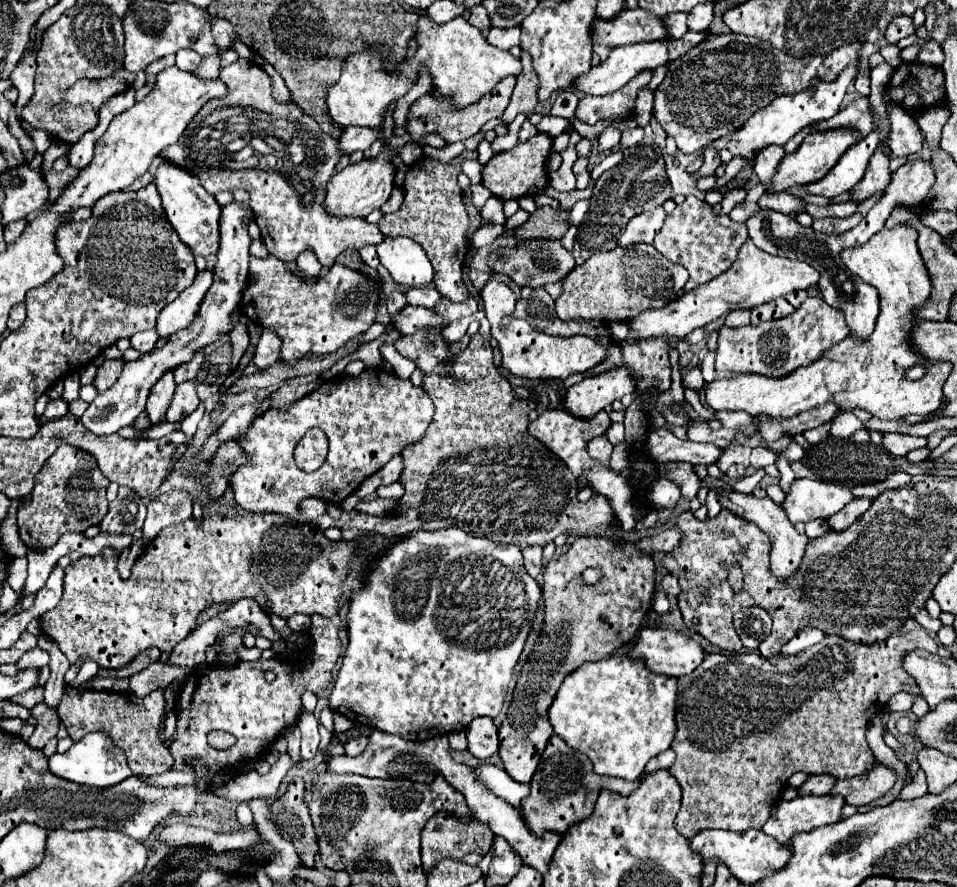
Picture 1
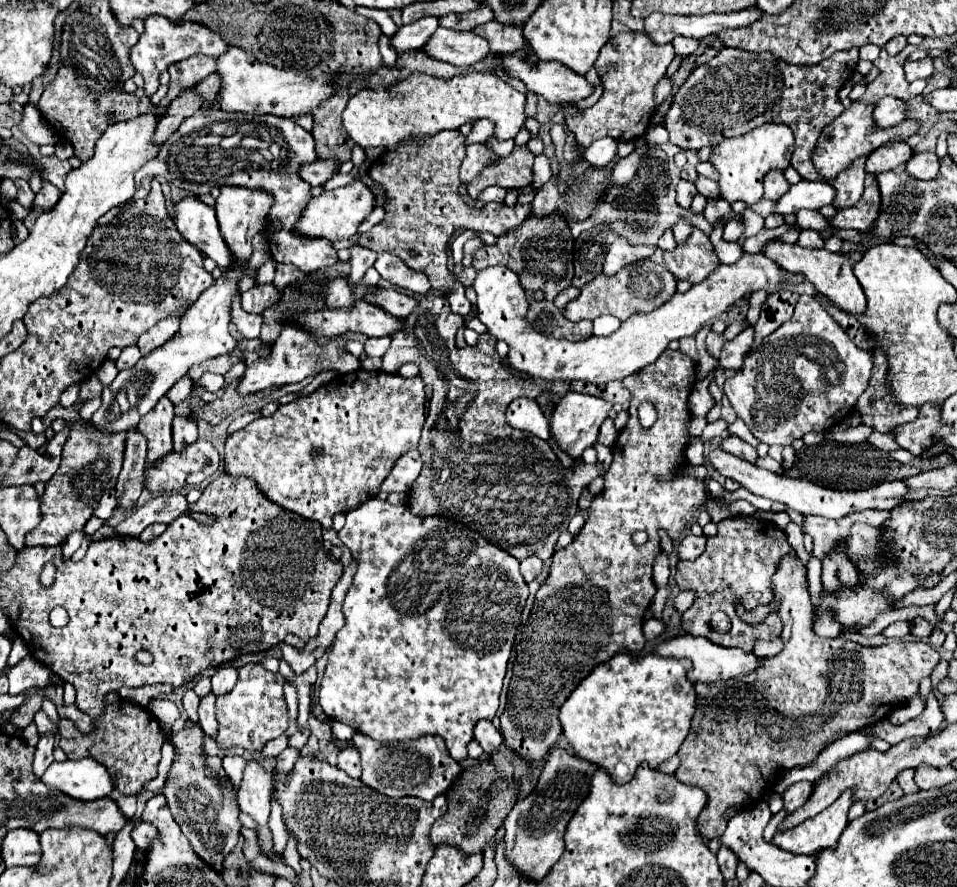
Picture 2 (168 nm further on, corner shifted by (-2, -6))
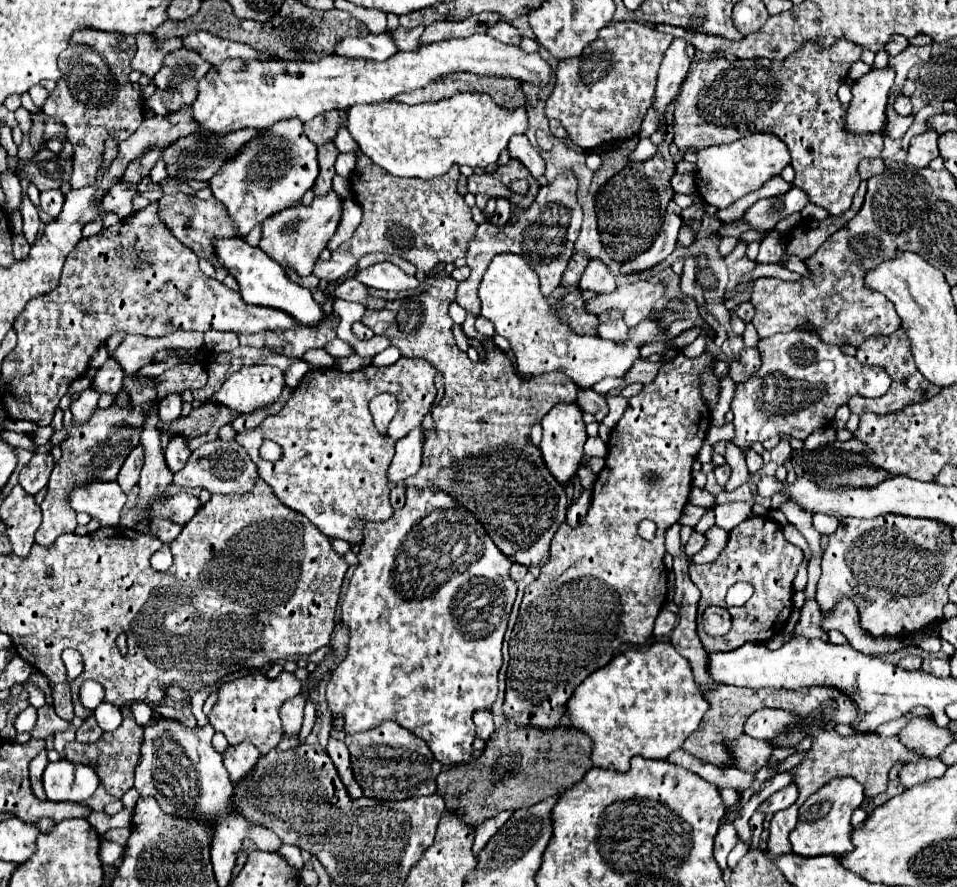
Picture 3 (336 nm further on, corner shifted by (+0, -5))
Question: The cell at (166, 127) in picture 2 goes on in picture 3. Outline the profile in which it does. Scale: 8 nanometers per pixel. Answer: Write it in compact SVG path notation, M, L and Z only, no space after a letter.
M151 148L143 156L137 156L133 162L129 162L129 166L123 174L123 180L125 182L141 182L141 178L149 174L149 170L155 166L155 162L157 162L157 158L161 158L161 154L163 154L163 150Z

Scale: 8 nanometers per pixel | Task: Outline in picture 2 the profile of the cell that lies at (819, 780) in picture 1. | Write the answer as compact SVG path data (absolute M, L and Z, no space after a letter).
M799 781L793 783L785 793L783 793L783 809L791 813L793 809L799 809L811 795L811 783L809 781Z

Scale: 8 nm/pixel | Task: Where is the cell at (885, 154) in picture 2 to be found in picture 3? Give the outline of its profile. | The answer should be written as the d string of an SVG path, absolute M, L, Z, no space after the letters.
M881 158L863 160L863 162L859 164L859 174L861 174L863 180L867 180L867 178L871 178L871 176L877 176L877 174L881 174L883 170L885 170L885 164L883 164Z

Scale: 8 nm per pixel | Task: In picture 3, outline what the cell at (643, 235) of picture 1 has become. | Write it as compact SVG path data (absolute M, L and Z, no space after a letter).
M591 260L587 270L581 276L579 288L593 290L593 292L613 292L617 284L615 284L613 272L601 260Z

